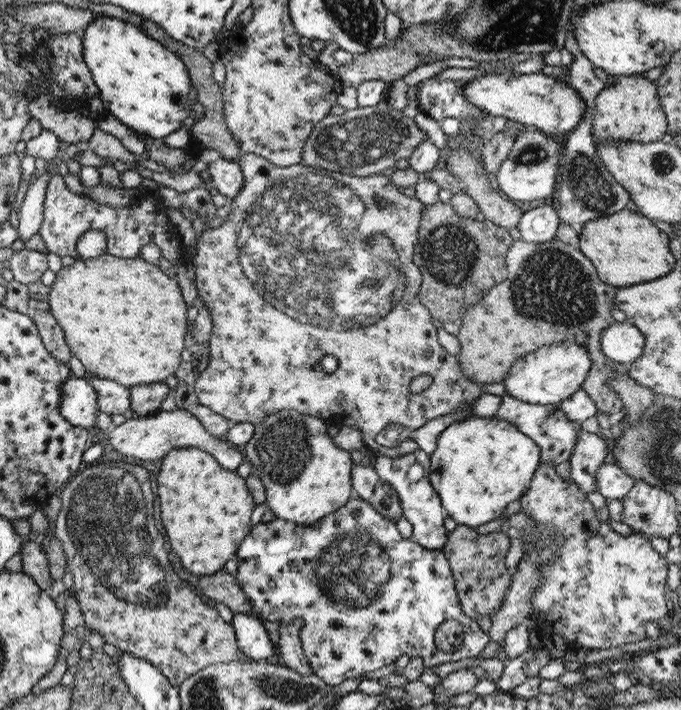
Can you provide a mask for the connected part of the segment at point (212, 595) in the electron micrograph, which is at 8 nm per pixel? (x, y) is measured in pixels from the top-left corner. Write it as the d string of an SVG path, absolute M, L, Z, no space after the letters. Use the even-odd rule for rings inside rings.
M223 570L199 577L196 589L201 589L201 593L209 599L221 602L233 613L245 613L255 617L255 611L253 611L249 599L239 584L236 584L235 578Z

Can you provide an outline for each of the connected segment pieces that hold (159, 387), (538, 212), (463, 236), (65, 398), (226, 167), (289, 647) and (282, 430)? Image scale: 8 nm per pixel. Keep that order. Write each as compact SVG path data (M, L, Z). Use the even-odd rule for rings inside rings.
M149 383L131 386L129 389L129 409L139 416L153 414L160 410L161 400L169 394L165 383Z
M552 203L524 209L517 230L522 240L531 243L547 243L556 238L559 220Z
M439 200L433 204L424 205L417 227L417 243L413 247L413 264L421 275L418 299L432 318L443 322L449 320L458 322L461 315L476 301L481 299L494 284L505 280L506 252L513 240L507 233L507 228L501 228L487 219L480 222L475 219L462 217L454 212L449 203Z
M71 376L61 384L59 415L69 424L88 428L95 426L97 393L84 377Z
M218 159L211 162L203 176L205 186L215 188L219 194L227 197L228 200L233 199L235 193L243 185L243 177L241 177L238 162L235 159Z
M293 622L281 623L277 624L277 630L279 631L280 663L301 675L313 673L307 664L307 660L303 657L298 640L297 626Z
M279 410L275 414L265 416L265 420L261 420L253 428L251 438L244 444L242 448L244 458L251 464L251 472L260 478L265 488L264 504L271 510L275 519L298 526L308 526L343 507L353 495L349 451L341 450L333 444L326 431L327 425L329 425L327 422L319 418L301 414L297 410Z

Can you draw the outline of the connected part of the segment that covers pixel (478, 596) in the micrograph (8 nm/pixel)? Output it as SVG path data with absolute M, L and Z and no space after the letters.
M457 525L454 530L448 532L441 552L447 558L461 610L472 619L476 620L481 616L491 618L503 603L509 587L509 577L504 565L509 548L510 541L501 532L478 535L464 525Z

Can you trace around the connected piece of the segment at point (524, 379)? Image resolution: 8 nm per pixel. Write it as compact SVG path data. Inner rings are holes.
M559 341L540 346L519 357L505 374L502 383L505 392L529 404L558 404L581 389L591 368L589 353L583 345L571 341Z

